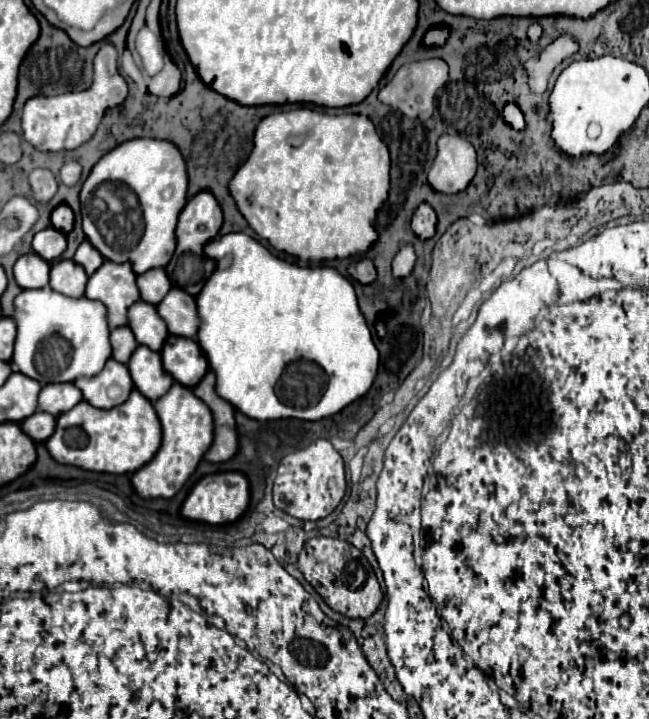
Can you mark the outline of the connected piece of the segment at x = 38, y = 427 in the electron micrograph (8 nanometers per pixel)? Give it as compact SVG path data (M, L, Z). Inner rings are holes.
M35 411L31 417L27 417L21 423L21 429L23 429L25 435L29 435L37 443L47 441L55 431L55 417L47 415L43 411Z

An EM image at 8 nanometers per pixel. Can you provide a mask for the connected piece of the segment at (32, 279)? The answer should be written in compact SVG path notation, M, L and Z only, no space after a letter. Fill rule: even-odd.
M27 253L17 259L13 275L21 289L39 289L49 283L49 263L35 253Z

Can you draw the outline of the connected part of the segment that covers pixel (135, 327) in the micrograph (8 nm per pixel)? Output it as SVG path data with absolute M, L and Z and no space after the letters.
M133 303L129 311L129 327L139 345L149 347L151 351L161 351L165 337L169 335L163 319L159 319L155 305L151 303Z

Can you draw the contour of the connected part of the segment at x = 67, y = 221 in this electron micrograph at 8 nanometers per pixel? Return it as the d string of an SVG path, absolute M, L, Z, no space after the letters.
M59 205L59 207L53 209L51 225L65 235L73 229L73 211L69 209L69 205Z

